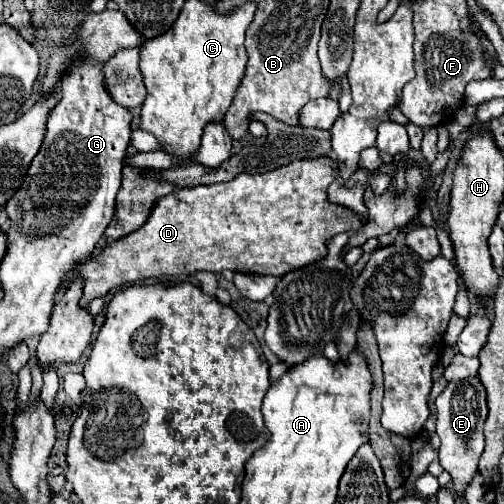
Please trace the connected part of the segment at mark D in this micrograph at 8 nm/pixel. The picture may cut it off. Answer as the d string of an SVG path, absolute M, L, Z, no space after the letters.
M328 157L302 159L302 163L290 163L286 167L278 167L264 175L242 173L228 183L198 185L192 189L174 189L170 195L154 203L150 217L138 231L106 245L96 257L88 257L84 263L78 263L76 267L72 267L70 275L66 275L66 283L72 279L82 279L84 295L80 299L80 307L88 307L92 299L104 297L114 287L148 279L148 277L160 277L160 275L178 277L182 273L194 275L198 271L212 271L212 273L240 271L246 275L282 277L284 273L290 273L298 267L304 267L312 261L322 259L322 255L326 255L326 241L338 233L354 231L352 247L360 247L370 237L378 237L378 235L390 233L392 229L406 227L418 215L418 209L420 209L418 195L406 197L404 193L398 197L392 191L386 191L382 195L374 195L372 191L366 191L364 203L368 207L368 223L362 227L360 217L354 211L342 205L328 203L326 199L326 187L336 179L338 175L336 169L338 165Z

